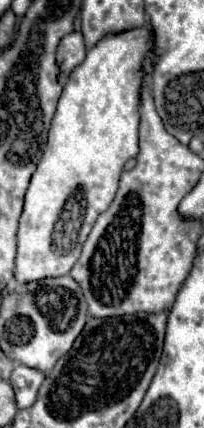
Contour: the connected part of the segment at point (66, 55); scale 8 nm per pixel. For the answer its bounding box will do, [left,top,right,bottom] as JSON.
[57,30,87,84]

